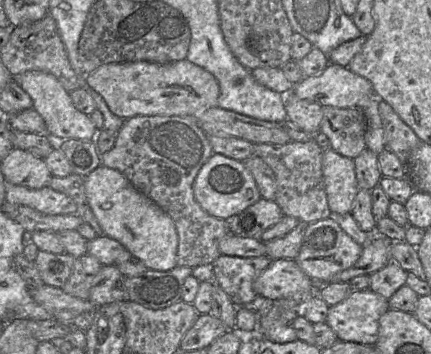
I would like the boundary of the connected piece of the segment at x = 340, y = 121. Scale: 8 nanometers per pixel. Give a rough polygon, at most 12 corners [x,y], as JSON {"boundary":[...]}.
{"boundary":[[323,106],[320,132],[355,159],[366,148],[356,107]]}

